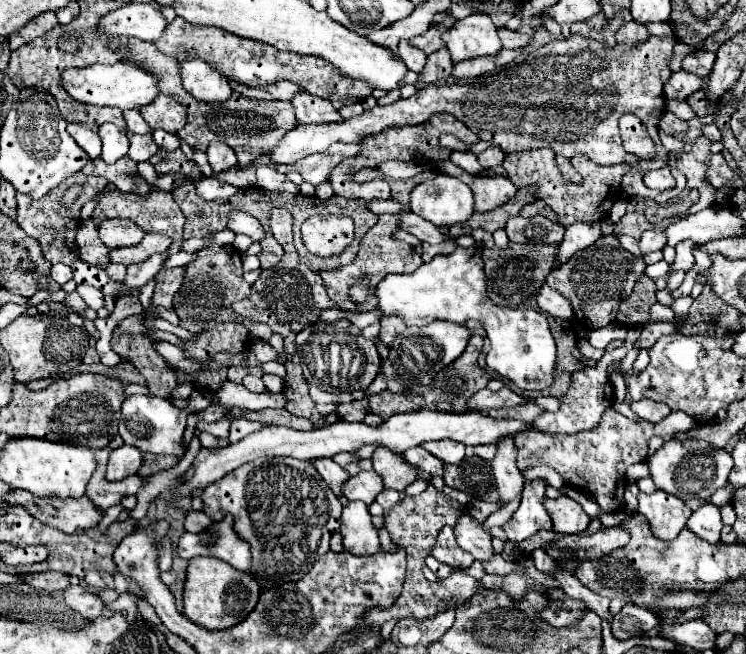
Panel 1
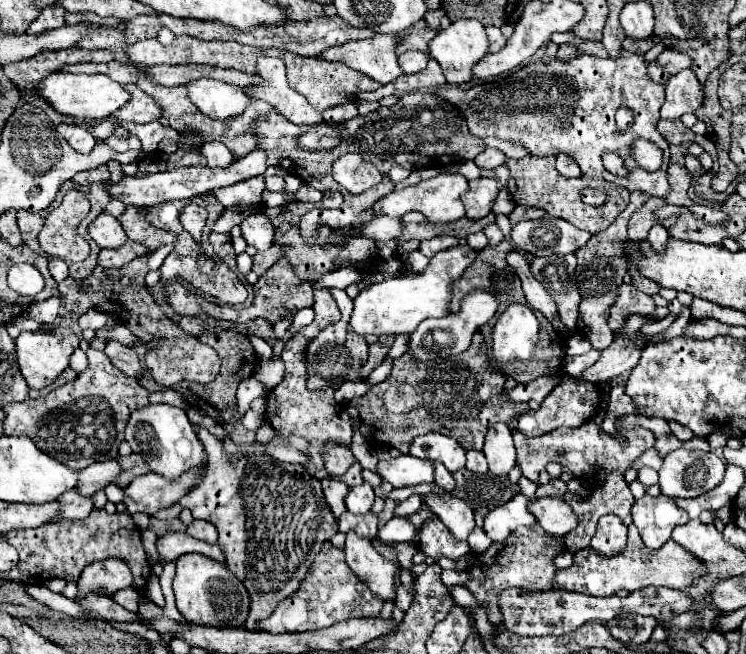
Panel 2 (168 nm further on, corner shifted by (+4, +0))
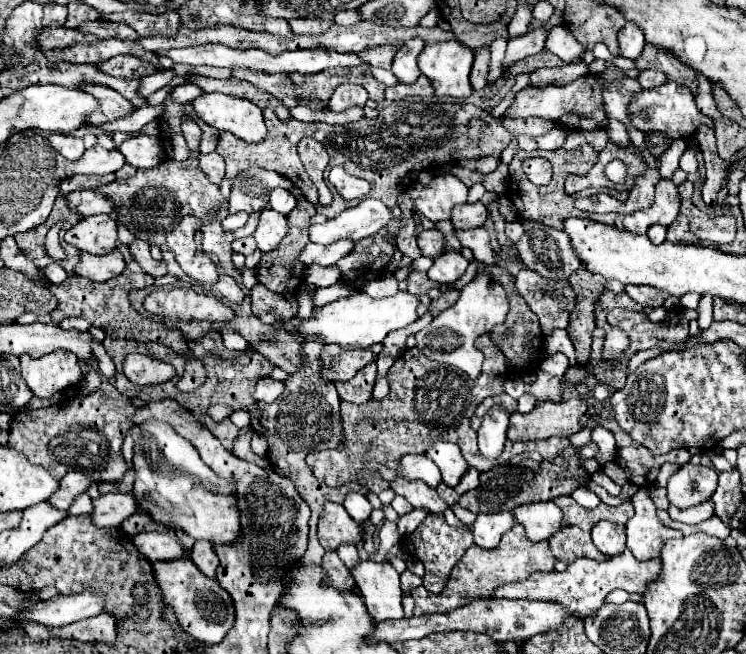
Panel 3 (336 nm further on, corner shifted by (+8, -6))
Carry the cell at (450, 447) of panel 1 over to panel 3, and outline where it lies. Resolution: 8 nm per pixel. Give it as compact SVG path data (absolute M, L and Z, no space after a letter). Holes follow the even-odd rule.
M437 441L425 455L439 467L443 481L449 487L455 487L463 477L463 473L469 469L469 463L463 459L461 449L455 443Z

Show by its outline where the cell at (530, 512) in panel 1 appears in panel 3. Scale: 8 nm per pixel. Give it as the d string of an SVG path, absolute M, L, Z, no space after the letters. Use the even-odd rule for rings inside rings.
M507 511L503 513L479 513L475 523L471 525L475 545L483 549L495 549L503 531L509 531L515 525L515 517Z

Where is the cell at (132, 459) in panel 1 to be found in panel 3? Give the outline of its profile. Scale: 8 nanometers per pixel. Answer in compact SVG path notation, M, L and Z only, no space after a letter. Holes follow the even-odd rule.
M71 471L67 473L61 481L59 481L59 491L55 491L55 495L51 495L51 499L47 499L53 507L59 507L61 511L69 509L69 505L73 503L73 499L81 493L85 493L85 489L91 485L93 481L87 479L83 473L79 471Z

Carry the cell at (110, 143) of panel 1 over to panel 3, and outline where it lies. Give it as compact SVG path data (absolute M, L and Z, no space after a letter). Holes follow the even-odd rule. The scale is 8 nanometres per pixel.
M139 135L127 139L119 145L119 151L125 155L125 161L137 169L157 167L165 159L161 139L155 135Z

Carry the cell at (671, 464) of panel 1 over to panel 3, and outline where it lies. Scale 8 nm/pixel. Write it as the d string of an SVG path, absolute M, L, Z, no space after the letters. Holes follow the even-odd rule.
M683 465L667 485L667 497L677 507L691 507L711 499L717 487L717 473L703 465Z

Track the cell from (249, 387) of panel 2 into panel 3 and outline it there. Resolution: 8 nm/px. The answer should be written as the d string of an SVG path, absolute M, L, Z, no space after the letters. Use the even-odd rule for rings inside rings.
M265 377L265 379L259 379L253 397L263 403L273 403L283 393L283 387L285 387L283 381L275 381L271 377Z

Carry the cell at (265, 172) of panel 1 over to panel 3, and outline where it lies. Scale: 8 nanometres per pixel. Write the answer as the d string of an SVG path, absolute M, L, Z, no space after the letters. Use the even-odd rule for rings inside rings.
M273 189L273 191L271 191L271 201L269 201L269 205L271 205L271 209L275 209L275 211L279 211L279 213L289 215L289 213L295 209L297 199L295 199L289 191L285 191L285 189Z

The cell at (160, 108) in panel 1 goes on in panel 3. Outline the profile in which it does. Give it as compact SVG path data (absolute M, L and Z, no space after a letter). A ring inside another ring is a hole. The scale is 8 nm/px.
M85 81L81 85L81 89L85 89L89 95L95 95L99 99L99 111L93 111L87 117L87 121L91 125L101 125L101 123L107 123L107 121L115 121L115 119L125 117L125 115L129 115L133 111L131 103L111 87Z

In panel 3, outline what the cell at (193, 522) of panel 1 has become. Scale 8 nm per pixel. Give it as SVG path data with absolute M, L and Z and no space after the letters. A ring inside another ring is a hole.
M195 541L195 547L191 551L191 561L197 565L197 569L203 575L207 575L209 579L215 579L215 569L219 565L219 559L209 541Z

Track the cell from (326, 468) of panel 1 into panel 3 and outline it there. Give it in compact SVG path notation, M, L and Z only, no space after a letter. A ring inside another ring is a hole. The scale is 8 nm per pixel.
M327 503L321 519L319 519L319 543L325 551L335 551L343 543L357 545L361 543L361 529L359 523L355 523L349 513L337 505L337 503Z

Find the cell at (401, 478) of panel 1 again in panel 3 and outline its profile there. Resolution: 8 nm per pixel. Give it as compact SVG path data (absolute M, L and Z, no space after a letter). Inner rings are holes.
M405 455L401 459L401 477L405 479L423 479L429 487L437 487L441 483L439 469L427 455Z

